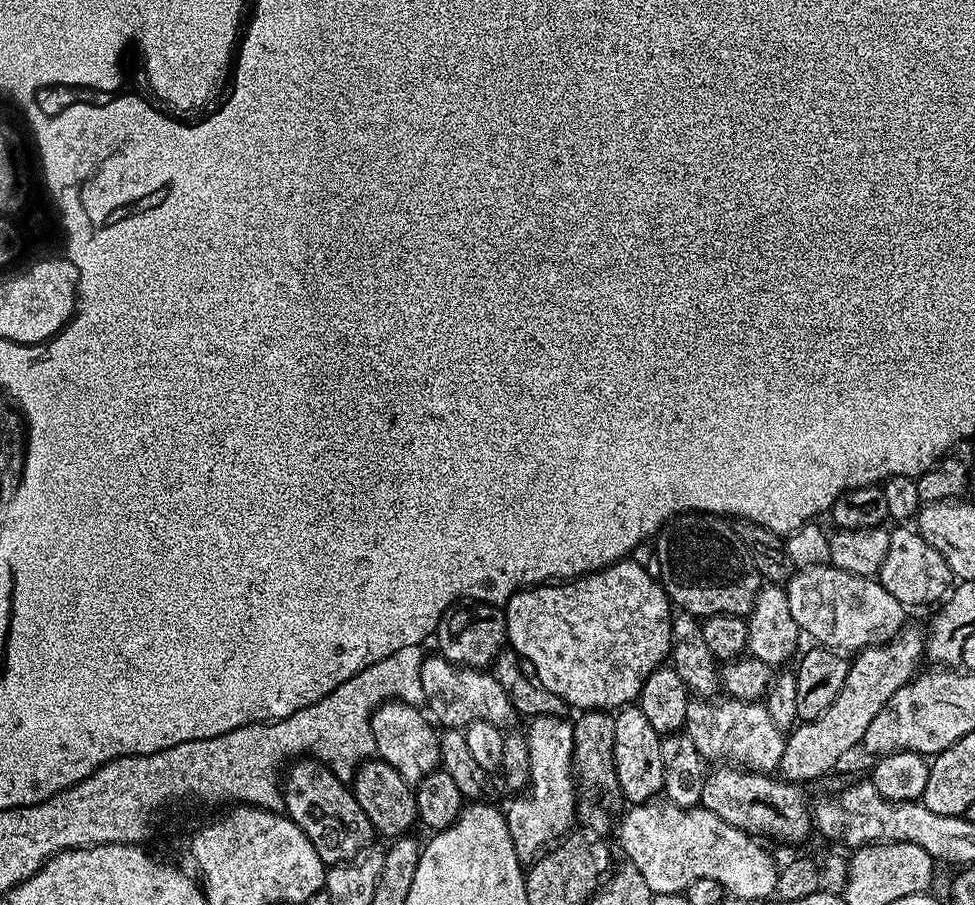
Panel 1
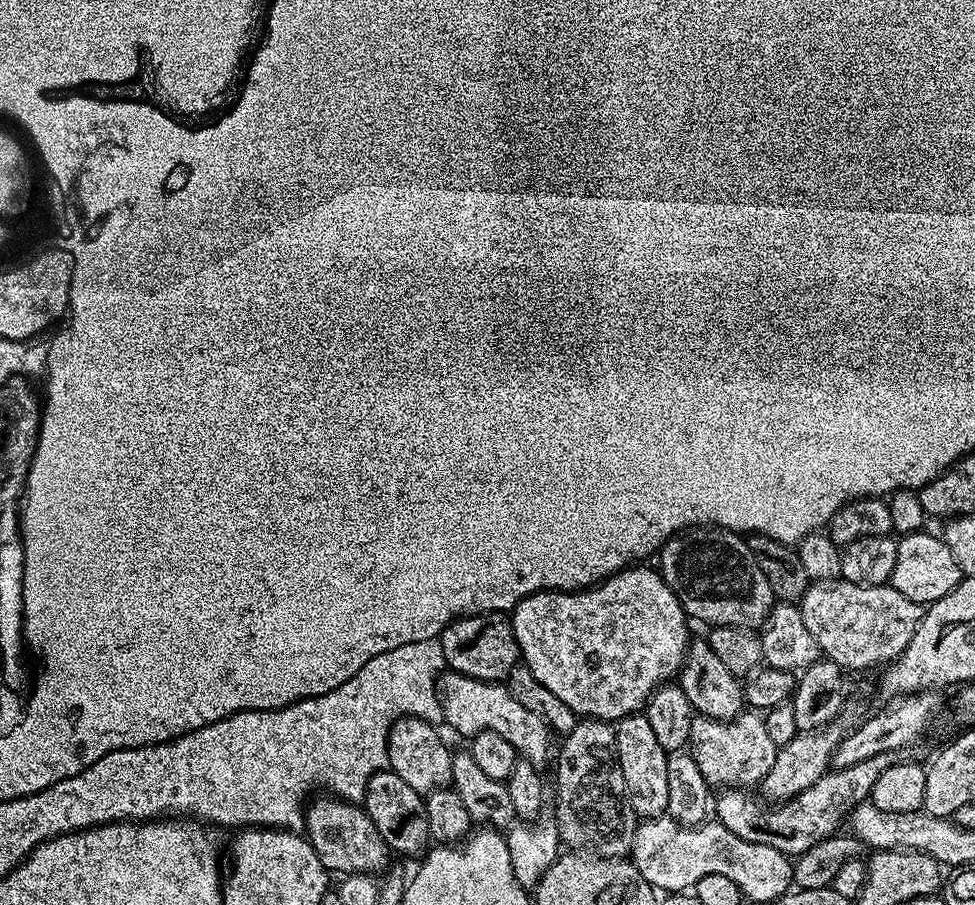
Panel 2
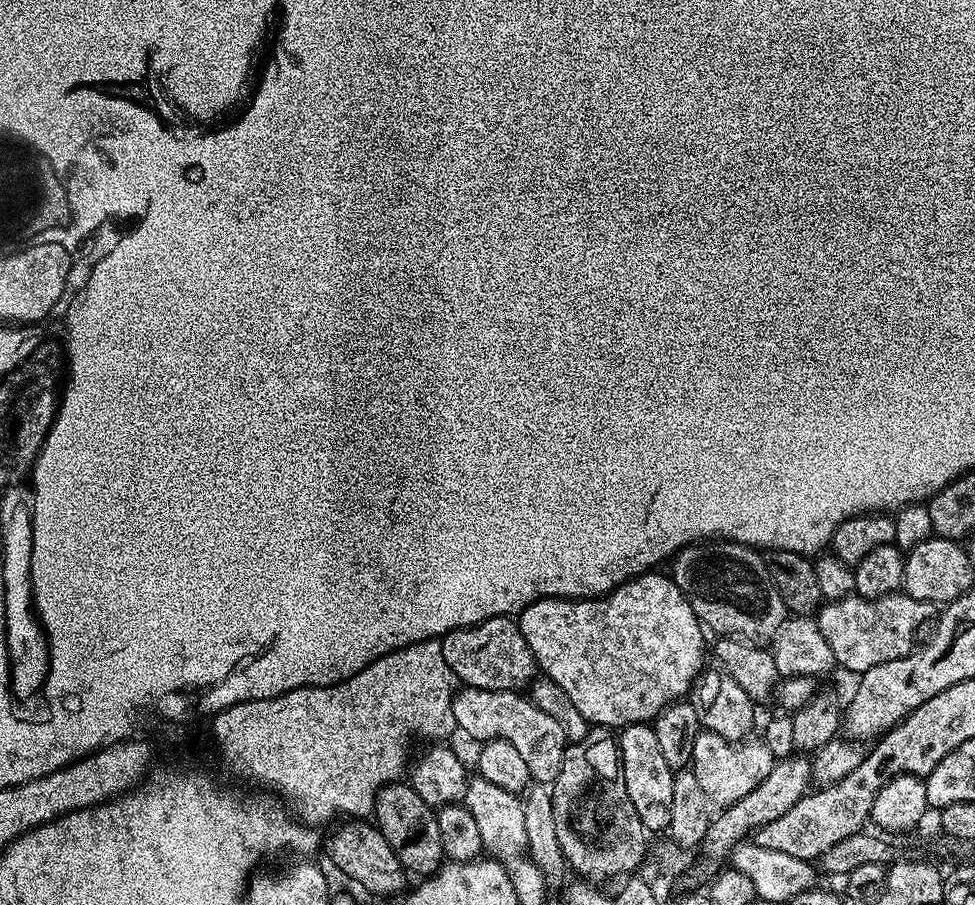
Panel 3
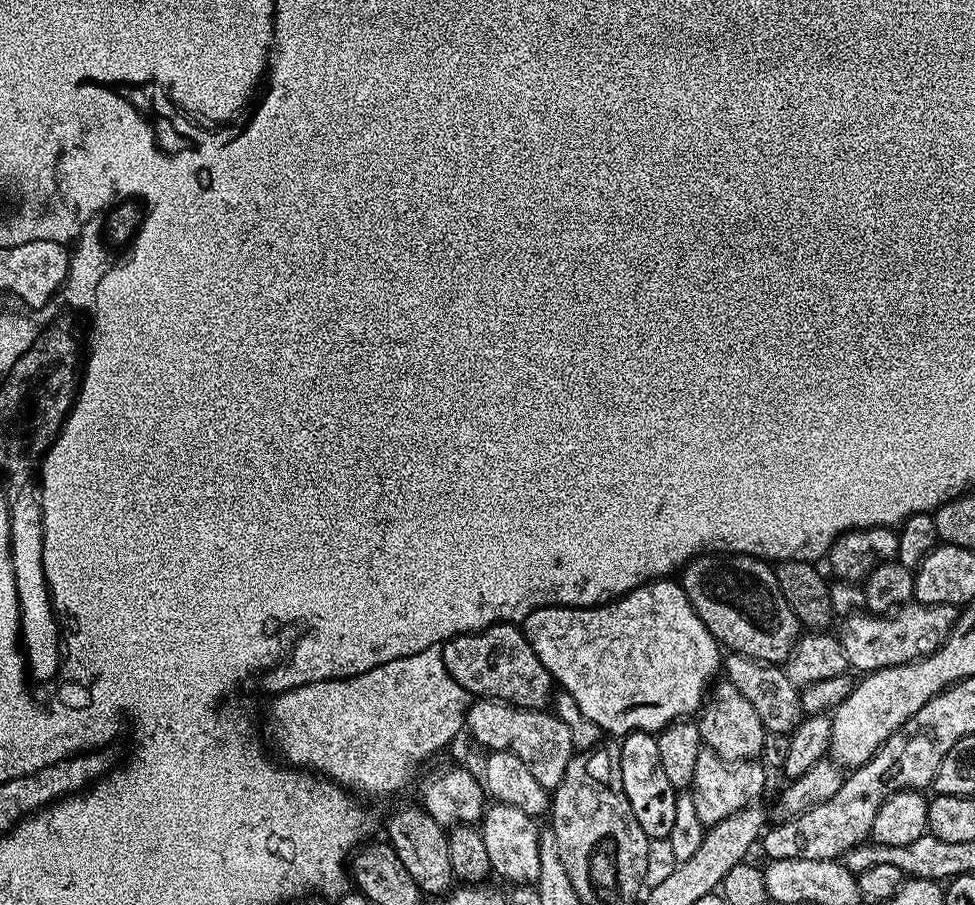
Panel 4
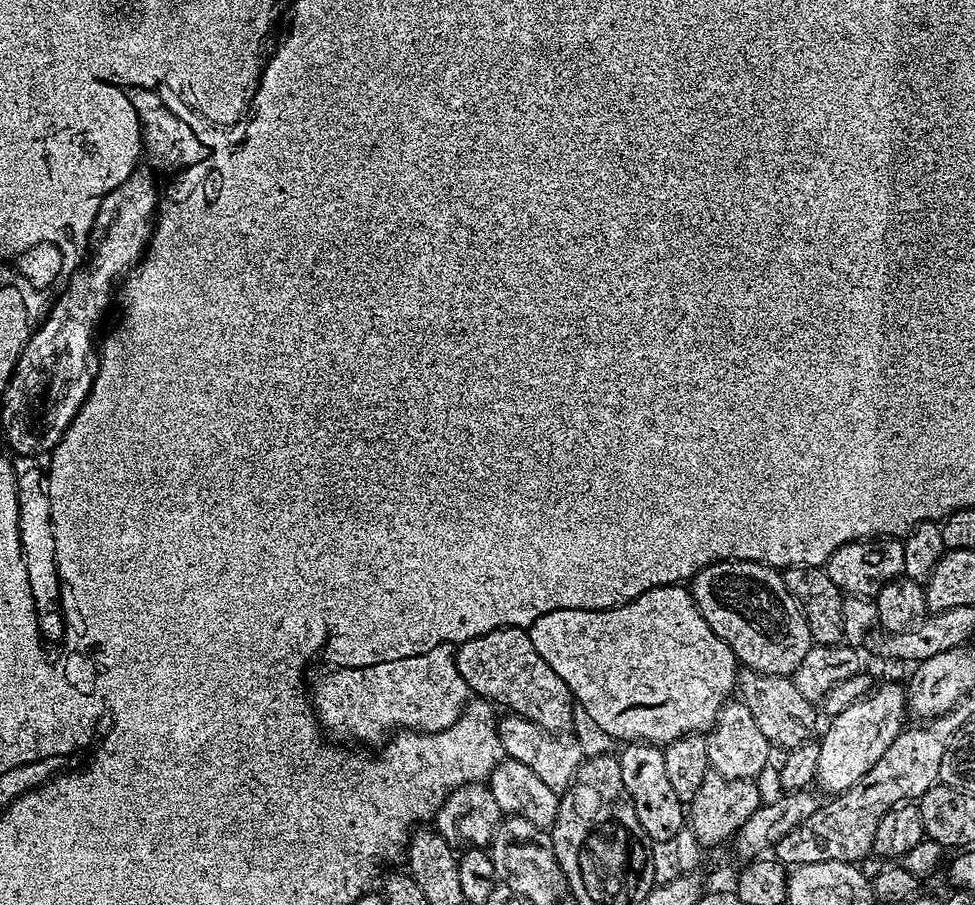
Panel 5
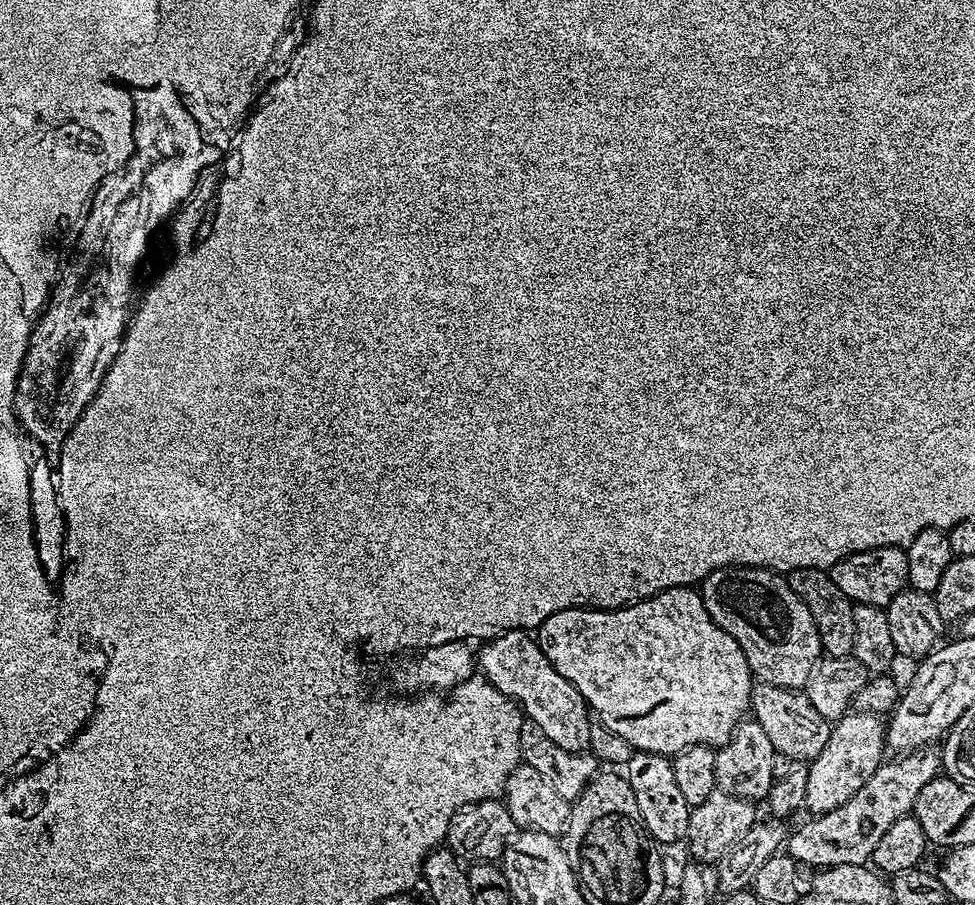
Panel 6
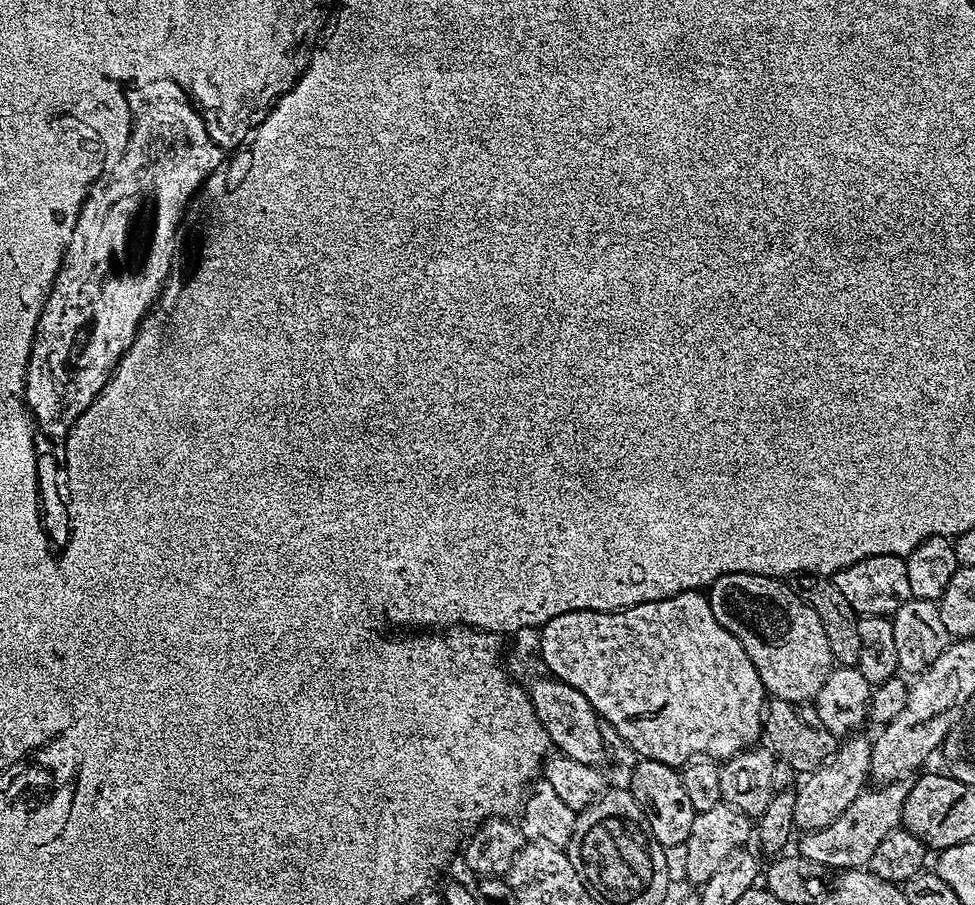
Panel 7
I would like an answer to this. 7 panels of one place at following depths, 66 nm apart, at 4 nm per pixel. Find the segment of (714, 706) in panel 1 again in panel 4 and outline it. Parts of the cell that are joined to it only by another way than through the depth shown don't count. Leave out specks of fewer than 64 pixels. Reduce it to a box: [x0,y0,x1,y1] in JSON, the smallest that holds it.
[690,747,769,826]

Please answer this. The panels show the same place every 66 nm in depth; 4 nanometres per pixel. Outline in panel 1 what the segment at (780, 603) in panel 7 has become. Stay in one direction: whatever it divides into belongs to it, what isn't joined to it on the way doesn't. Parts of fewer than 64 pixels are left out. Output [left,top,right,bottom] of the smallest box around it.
[655,512,762,618]

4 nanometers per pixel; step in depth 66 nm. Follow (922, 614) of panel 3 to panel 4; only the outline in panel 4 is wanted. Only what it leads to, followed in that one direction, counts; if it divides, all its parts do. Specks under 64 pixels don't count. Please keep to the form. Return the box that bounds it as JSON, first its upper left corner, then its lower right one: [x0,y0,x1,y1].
[838,602,959,672]

